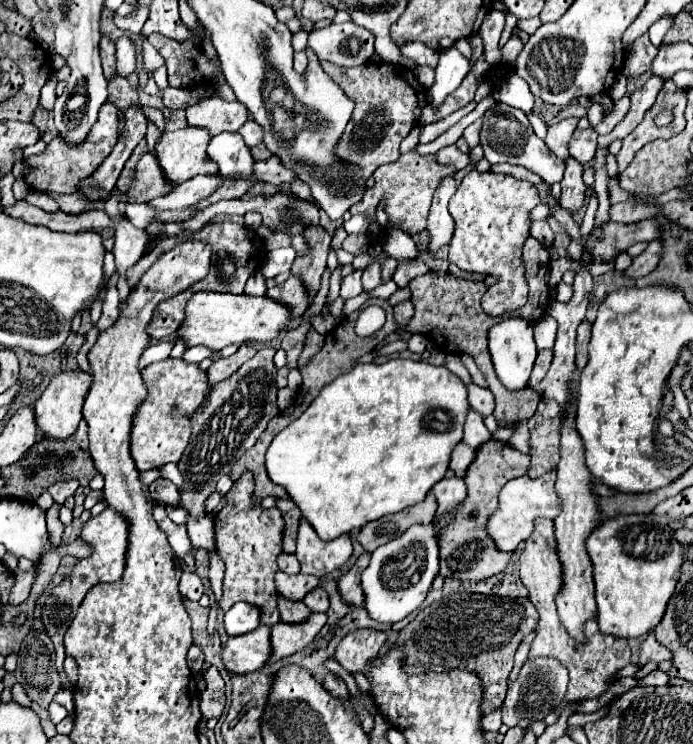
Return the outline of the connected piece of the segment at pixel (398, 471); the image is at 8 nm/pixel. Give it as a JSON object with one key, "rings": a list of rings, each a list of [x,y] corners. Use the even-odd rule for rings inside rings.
{"rings":[[[389,360],[385,364],[357,364],[353,372],[327,384],[313,404],[267,450],[267,474],[287,488],[291,500],[323,540],[359,530],[365,522],[395,514],[425,500],[429,488],[449,470],[451,452],[463,440],[463,424],[469,414],[465,382],[447,370],[415,360]]]}

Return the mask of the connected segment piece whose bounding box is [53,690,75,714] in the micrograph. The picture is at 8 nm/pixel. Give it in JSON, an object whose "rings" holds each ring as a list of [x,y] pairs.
{"rings":[[[59,690],[59,692],[55,694],[55,698],[53,698],[53,700],[55,700],[55,702],[59,702],[61,706],[65,706],[69,714],[73,714],[73,712],[75,712],[75,704],[73,704],[73,692],[69,692],[69,690]]]}

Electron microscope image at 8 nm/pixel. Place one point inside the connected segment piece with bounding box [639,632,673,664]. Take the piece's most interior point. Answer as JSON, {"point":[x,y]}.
{"point":[651,651]}

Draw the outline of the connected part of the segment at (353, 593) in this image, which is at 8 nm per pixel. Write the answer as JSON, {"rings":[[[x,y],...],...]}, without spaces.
{"rings":[[[363,552],[359,556],[359,560],[355,562],[355,566],[339,578],[339,592],[353,606],[361,606],[365,600],[363,588],[361,588],[361,572],[369,566],[369,558],[371,558],[371,554]]]}

